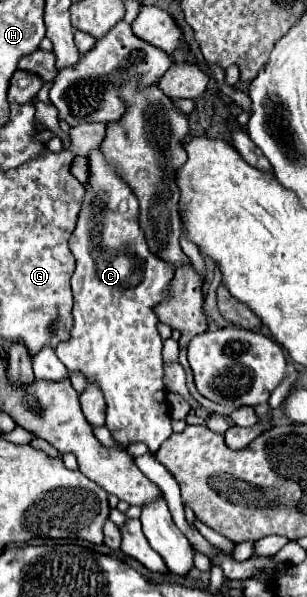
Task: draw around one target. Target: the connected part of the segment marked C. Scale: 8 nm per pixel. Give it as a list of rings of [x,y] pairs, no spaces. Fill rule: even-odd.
[[[94,147],[88,153],[88,183],[84,185],[84,191],[76,229],[70,237],[70,251],[76,259],[76,271],[72,275],[74,329],[72,339],[56,347],[56,355],[68,371],[80,371],[86,379],[100,385],[108,403],[106,427],[118,445],[128,447],[130,443],[144,443],[150,453],[156,453],[172,435],[172,419],[168,417],[167,390],[162,383],[162,339],[154,307],[168,299],[174,267],[148,249],[146,235],[138,223],[138,199],[128,183],[118,175],[116,167],[106,161],[100,147]]]

